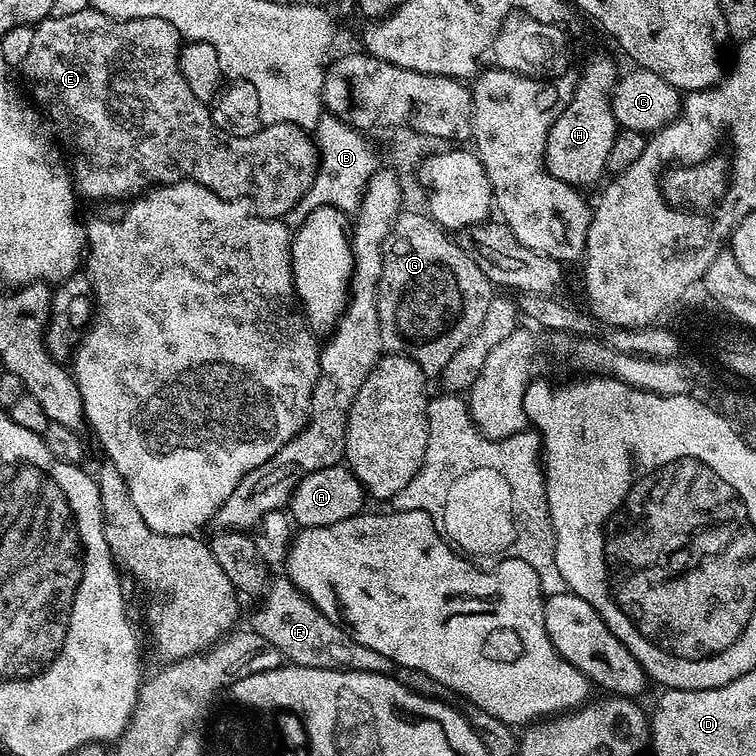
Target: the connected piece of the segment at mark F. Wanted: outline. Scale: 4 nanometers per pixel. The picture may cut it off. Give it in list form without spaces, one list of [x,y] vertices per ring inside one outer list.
[[[287,577],[273,579],[265,589],[260,608],[254,616],[252,630],[269,639],[283,654],[289,665],[297,668],[321,668],[322,670],[342,670],[343,672],[365,672],[366,674],[393,675],[394,665],[386,654],[362,646],[348,632],[348,629],[330,622],[326,614],[318,610],[303,596]]]

